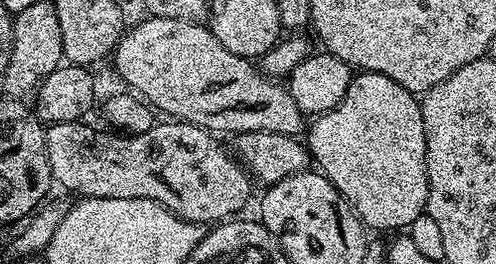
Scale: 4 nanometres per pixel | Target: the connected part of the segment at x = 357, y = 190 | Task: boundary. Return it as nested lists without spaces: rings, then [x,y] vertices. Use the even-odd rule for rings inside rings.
[[[358,72],[347,87],[347,95],[331,111],[321,114],[308,126],[307,148],[316,168],[344,195],[349,206],[370,230],[408,230],[409,224],[425,212],[429,194],[427,175],[427,139],[423,127],[421,102],[399,83],[382,73]]]

